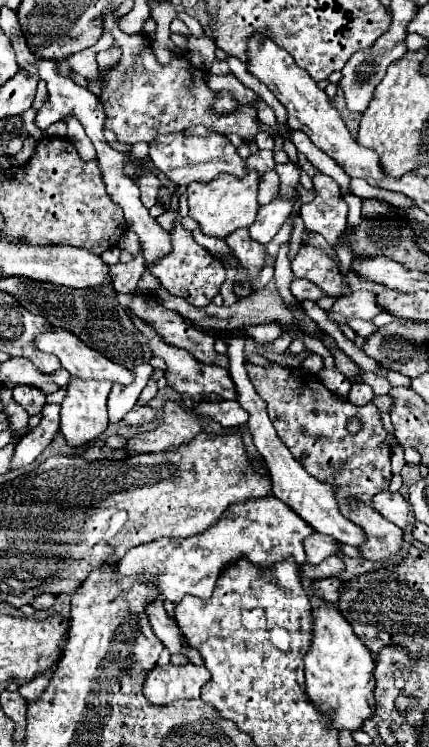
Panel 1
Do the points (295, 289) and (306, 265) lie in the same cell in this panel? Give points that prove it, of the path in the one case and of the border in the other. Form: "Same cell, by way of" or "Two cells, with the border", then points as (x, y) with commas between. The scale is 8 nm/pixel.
Two cells, with the border (295, 278), (311, 281), (311, 284), (317, 285), (319, 287), (319, 290), (323, 293), (323, 296)

